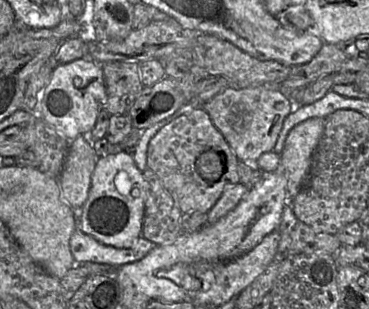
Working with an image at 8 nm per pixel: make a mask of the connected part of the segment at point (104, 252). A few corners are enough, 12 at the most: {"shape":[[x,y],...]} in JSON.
{"shape":[[74,223],[75,264],[114,267],[144,258],[156,244],[140,236],[131,248],[104,245]]}

